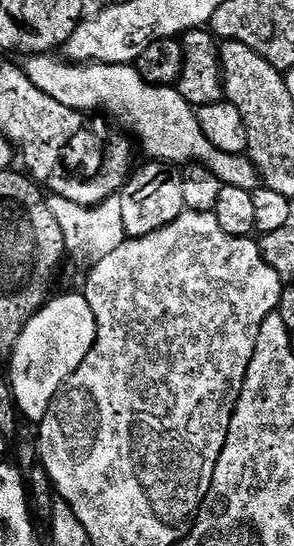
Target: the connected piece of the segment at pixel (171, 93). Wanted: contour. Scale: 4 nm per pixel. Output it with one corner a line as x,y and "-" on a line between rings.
55,54
28,55
25,71
37,90
49,94
49,98
57,98
61,106
69,106
88,114
98,110
108,117
116,116
137,144
139,139
144,154
152,161
176,166
192,162
204,164
221,178
223,185
241,186
241,190
250,192
260,187
259,172
250,158
245,154
217,150
217,146
205,138
196,109
185,102
185,98
181,98
174,87
145,82
139,71
129,64
81,64
64,62
62,59
59,61
57,57

